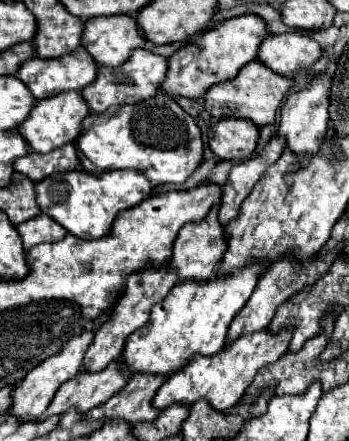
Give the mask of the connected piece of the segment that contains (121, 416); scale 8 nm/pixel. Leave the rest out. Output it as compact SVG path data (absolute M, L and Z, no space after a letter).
M132 376L130 382L104 404L86 412L92 420L126 420L136 424L140 420L154 420L160 412L154 412L150 400L162 386L166 376Z

